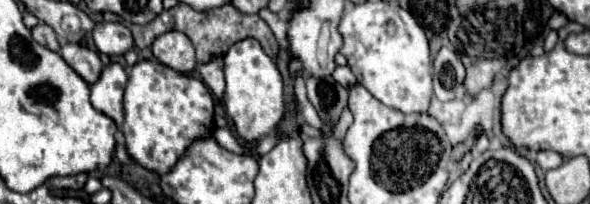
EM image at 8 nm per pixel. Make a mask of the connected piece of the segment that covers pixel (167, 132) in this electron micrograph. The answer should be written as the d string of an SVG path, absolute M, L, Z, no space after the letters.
M138 61L132 71L130 71L130 79L124 91L124 125L122 125L122 133L126 139L126 151L132 157L134 163L138 163L140 167L154 171L158 175L166 175L170 173L170 169L176 165L176 161L186 153L186 149L198 141L198 139L206 139L212 135L214 131L214 99L208 91L208 87L198 81L192 75L184 75L178 73L162 63L156 61Z

